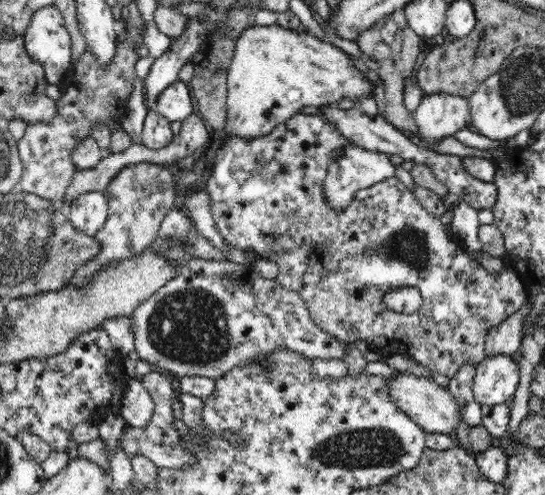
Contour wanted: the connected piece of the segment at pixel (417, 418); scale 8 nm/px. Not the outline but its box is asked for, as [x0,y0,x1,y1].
[385,372,462,435]

